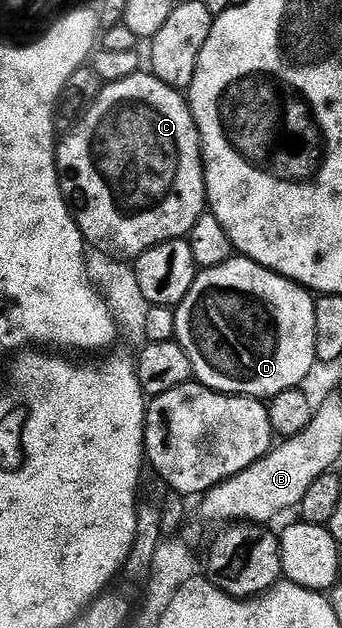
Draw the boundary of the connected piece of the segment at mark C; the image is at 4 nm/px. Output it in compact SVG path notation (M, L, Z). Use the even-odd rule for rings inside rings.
M137 72L129 78L107 83L104 91L98 96L94 108L90 108L90 112L86 112L83 120L75 123L73 130L76 131L65 142L63 139L59 143L56 164L60 171L60 189L64 191L64 197L68 199L71 209L74 211L78 228L84 233L85 243L92 243L113 255L135 260L158 244L169 242L175 238L187 239L188 233L194 228L196 221L206 213L208 189L204 179L204 152L200 149L200 133L192 115L192 108L188 105L187 97L181 91L170 88L151 72Z

